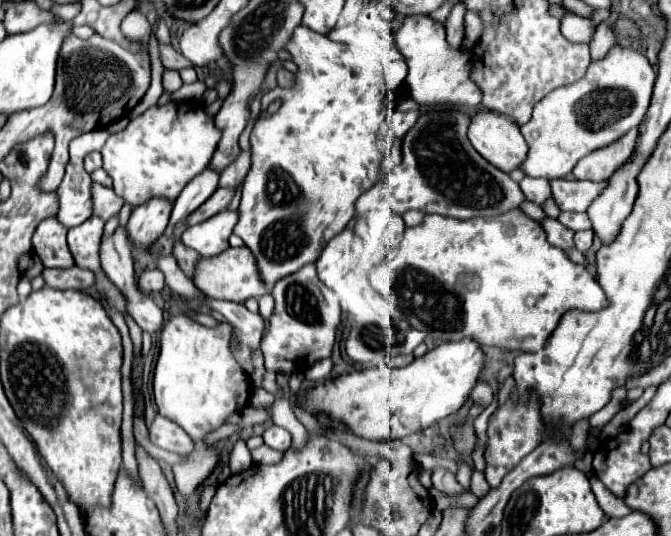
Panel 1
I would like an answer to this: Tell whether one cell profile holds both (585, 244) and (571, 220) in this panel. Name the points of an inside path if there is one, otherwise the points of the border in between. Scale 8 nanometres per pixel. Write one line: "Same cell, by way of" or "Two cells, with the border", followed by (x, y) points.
Two cells, with the border (574, 233), (592, 229)

